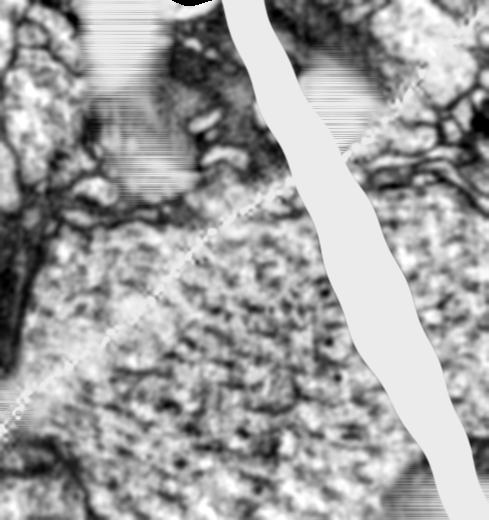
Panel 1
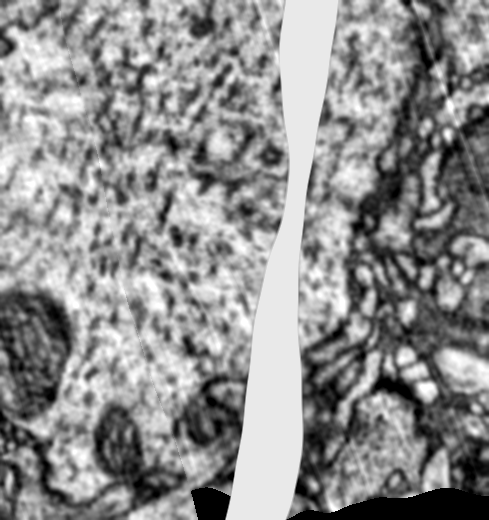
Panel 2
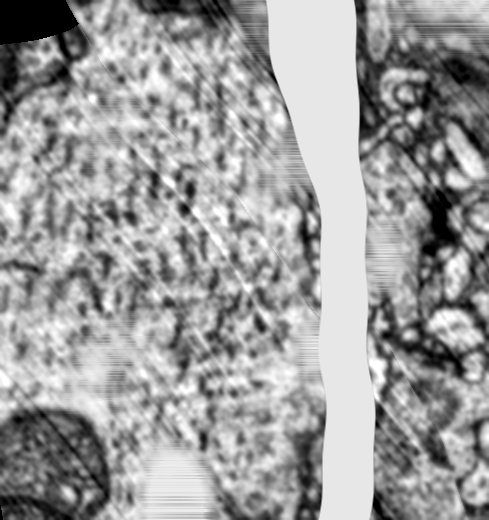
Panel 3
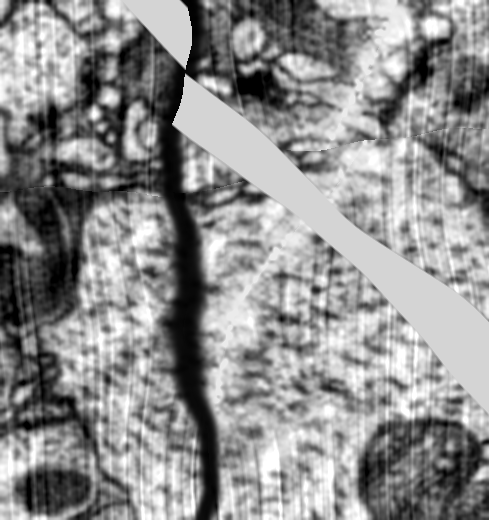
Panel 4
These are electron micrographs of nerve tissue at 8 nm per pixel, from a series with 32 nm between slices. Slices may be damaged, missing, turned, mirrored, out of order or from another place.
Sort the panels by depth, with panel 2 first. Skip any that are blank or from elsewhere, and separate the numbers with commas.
2, 1, 4, 3

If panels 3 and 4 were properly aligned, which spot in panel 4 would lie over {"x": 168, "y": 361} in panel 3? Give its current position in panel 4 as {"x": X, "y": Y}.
{"x": 339, "y": 337}

